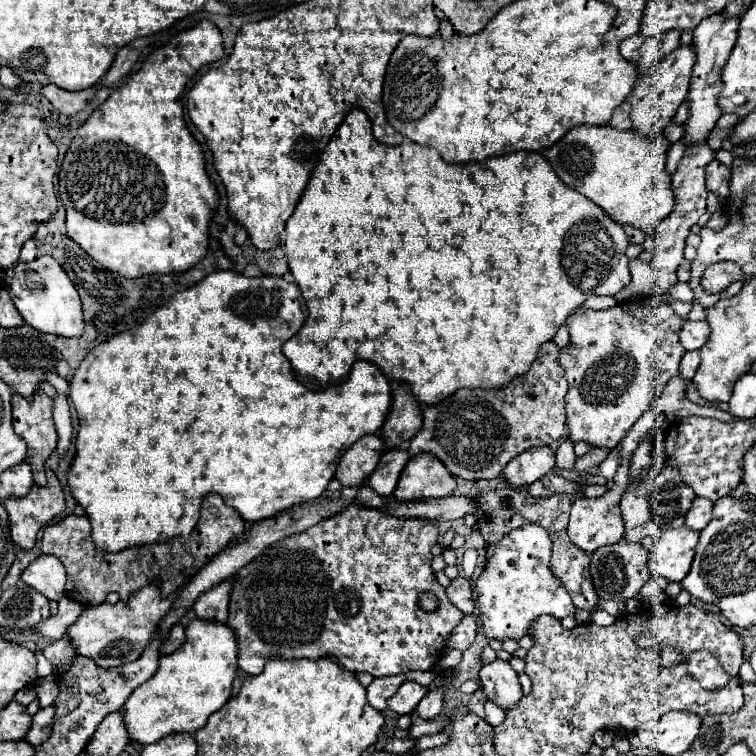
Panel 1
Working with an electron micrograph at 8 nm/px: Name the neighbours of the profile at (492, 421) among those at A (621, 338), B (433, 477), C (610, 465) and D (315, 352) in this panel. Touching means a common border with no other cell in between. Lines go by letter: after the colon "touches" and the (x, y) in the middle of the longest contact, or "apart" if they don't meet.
A: touches (567, 390)
B: touches (439, 459)
C: apart
D: touches (493, 387)

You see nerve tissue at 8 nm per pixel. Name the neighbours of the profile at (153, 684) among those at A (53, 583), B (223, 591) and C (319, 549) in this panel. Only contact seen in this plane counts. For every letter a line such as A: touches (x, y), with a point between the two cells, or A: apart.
A: apart
B: touches (212, 619)
C: touches (238, 645)

